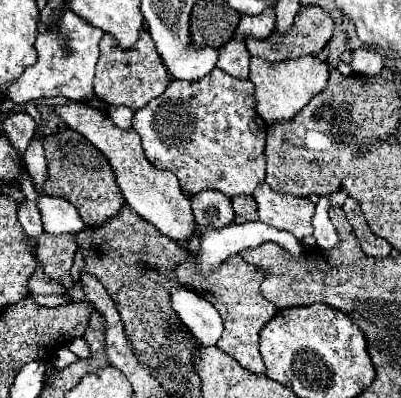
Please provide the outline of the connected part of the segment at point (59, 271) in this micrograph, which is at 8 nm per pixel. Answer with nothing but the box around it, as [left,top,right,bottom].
[36,233,86,301]

